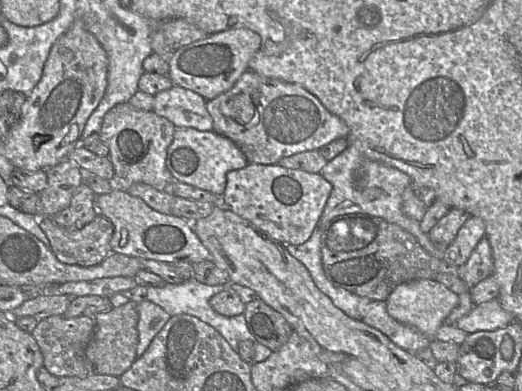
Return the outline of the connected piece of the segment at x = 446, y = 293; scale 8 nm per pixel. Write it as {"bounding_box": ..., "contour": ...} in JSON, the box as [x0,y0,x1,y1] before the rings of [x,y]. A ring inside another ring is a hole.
{"bounding_box":[386,279,459,339],"contour":[[[417,279],[398,285],[386,300],[386,309],[389,316],[396,321],[417,329],[428,339],[435,339],[439,327],[443,325],[458,305],[459,296],[438,281]]]}

